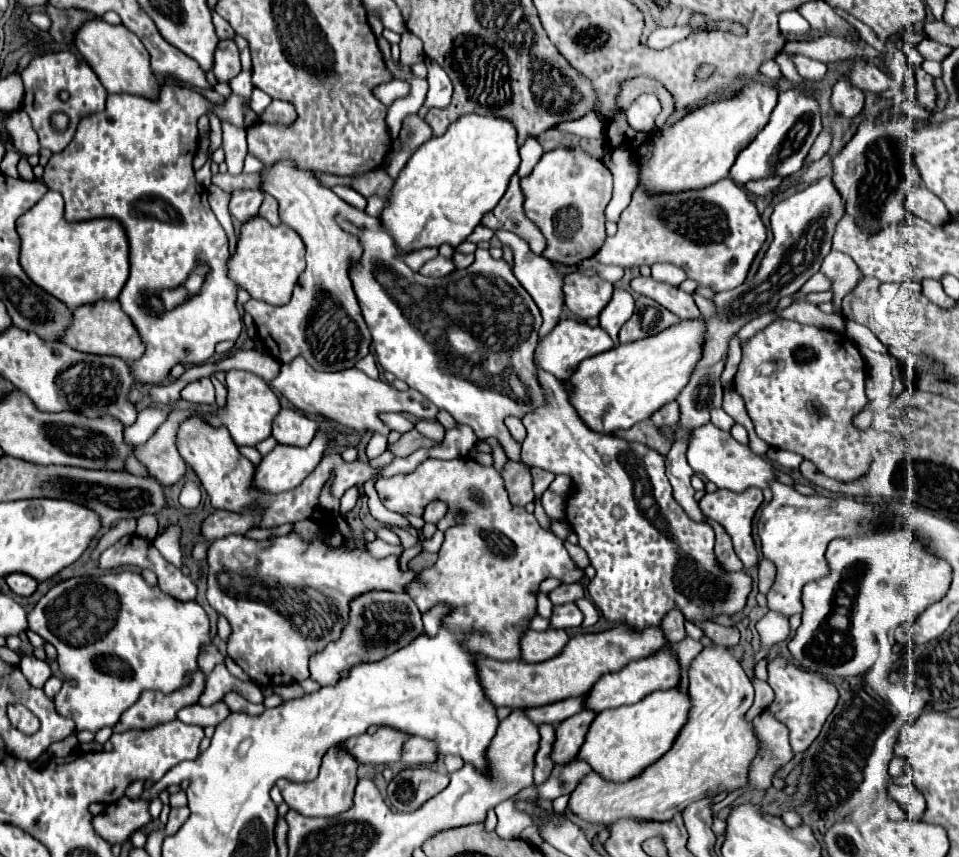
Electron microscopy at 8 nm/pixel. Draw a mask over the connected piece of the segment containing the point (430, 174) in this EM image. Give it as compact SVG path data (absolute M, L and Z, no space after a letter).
M464 114L456 122L452 122L442 136L430 138L412 154L390 192L384 212L380 214L382 226L396 240L400 254L440 244L450 244L456 248L474 232L482 216L488 214L500 202L518 166L518 136L516 126L510 120L496 116Z

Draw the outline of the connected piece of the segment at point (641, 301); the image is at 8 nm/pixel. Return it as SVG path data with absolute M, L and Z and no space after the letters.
M638 296L632 318L620 330L620 344L648 338L652 334L666 330L668 326L674 326L676 322L680 322L676 314L672 314L670 310L646 296Z

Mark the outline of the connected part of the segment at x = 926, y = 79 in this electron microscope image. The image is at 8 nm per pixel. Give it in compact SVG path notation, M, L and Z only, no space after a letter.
M920 66L916 68L916 82L918 82L918 102L922 102L926 108L936 108L936 88L930 74L926 74Z

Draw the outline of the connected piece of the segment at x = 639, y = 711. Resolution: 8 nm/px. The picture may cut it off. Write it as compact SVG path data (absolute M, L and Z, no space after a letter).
M670 688L656 690L632 706L602 710L592 722L578 758L584 758L592 770L600 772L606 780L626 782L638 776L644 768L654 764L672 748L680 730L688 722L690 708L692 704L688 692Z

